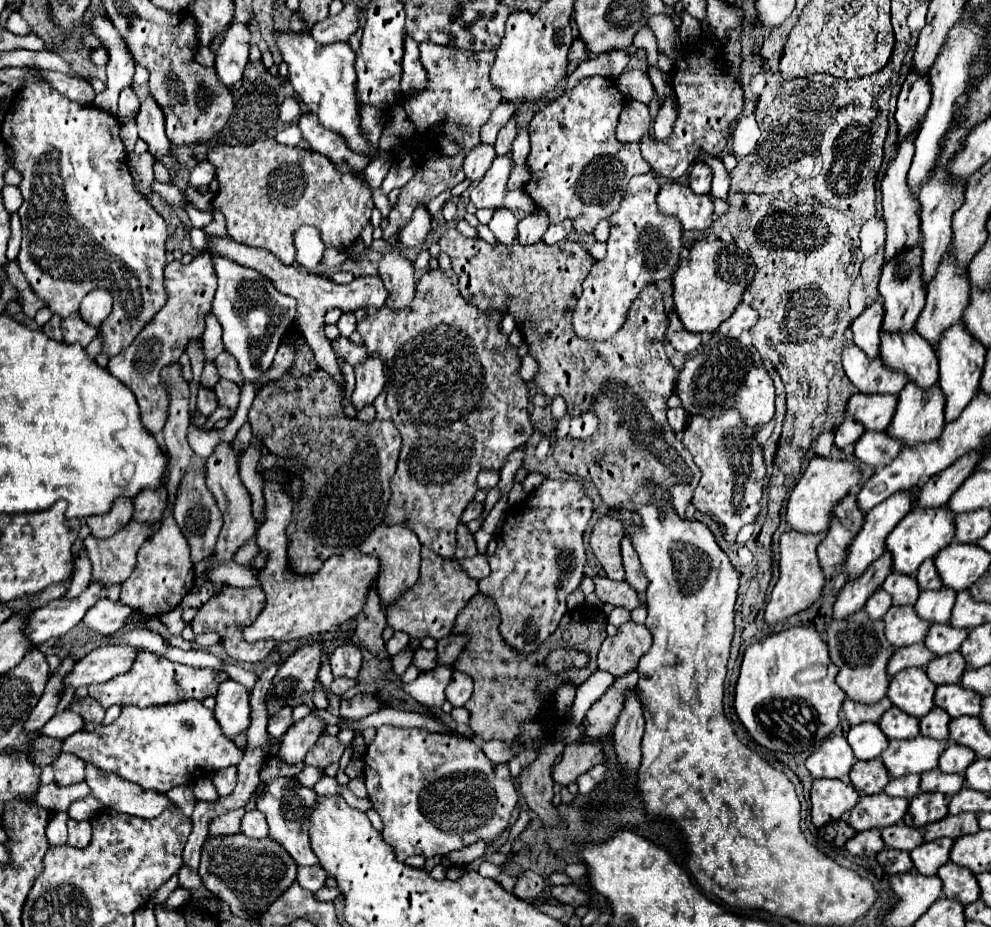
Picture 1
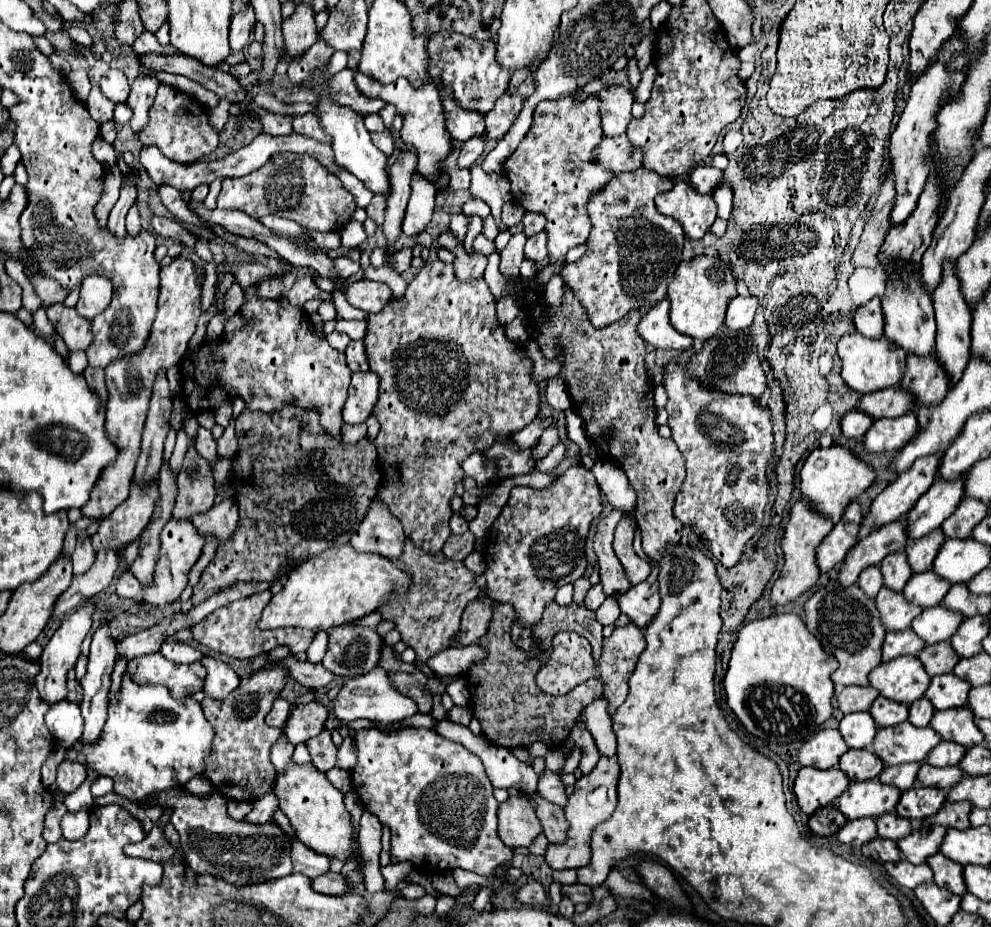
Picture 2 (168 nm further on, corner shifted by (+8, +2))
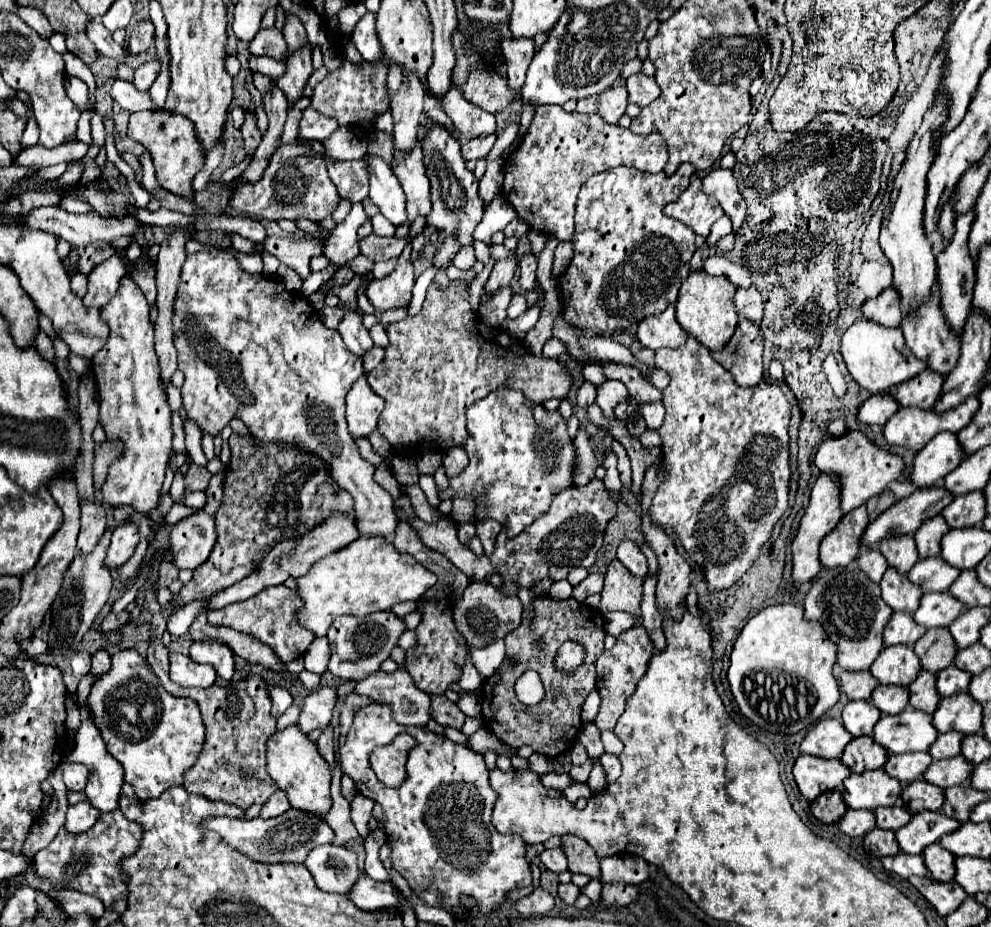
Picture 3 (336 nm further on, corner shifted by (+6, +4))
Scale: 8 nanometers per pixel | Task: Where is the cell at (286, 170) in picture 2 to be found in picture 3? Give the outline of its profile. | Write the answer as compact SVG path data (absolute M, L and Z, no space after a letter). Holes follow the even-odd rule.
M282 144L264 174L264 178L256 184L242 184L238 190L234 190L234 196L230 200L230 206L252 216L252 218L266 218L266 220L278 220L288 218L294 220L298 216L304 216L312 222L322 220L324 216L332 214L338 206L338 192L328 176L328 168L322 156L310 150L308 144Z

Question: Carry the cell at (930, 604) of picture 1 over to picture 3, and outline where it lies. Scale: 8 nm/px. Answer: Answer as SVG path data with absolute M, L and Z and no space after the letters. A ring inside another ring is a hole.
M924 558L914 564L908 578L928 592L942 592L950 588L958 574L958 568L950 568L950 564L946 564L942 558Z

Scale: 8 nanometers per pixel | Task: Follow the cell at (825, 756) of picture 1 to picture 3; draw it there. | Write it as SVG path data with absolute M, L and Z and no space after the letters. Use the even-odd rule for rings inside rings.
M822 718L802 740L802 752L820 758L840 758L852 740L840 718Z

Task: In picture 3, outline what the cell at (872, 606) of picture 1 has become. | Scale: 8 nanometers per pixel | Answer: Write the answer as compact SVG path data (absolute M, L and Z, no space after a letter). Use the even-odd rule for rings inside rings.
M864 550L858 558L858 564L860 564L860 570L874 582L880 582L882 580L882 574L886 572L888 564L886 564L886 558L882 556L880 550Z

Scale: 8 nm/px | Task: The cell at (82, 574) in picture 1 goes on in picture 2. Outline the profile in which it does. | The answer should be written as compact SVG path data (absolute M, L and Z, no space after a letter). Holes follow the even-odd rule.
M82 530L78 532L78 544L76 544L76 550L72 554L72 566L74 566L74 576L80 576L84 574L92 564L94 564L94 550L92 550L92 544L90 544L90 538L88 534Z

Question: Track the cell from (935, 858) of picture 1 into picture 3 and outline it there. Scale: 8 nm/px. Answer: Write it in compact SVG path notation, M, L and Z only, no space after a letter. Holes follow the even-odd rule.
M918 812L912 820L896 832L896 840L902 852L922 854L928 844L934 844L944 834L958 830L958 820L950 820L946 814L938 812Z

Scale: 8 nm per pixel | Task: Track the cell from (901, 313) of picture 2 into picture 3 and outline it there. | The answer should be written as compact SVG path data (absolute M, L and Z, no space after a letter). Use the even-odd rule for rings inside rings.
M936 104L926 110L924 120L908 146L906 160L894 180L890 202L884 210L884 220L880 230L880 248L894 266L894 286L900 290L902 306L908 310L912 310L918 302L924 302L930 296L930 290L936 282L936 256L922 226L922 208L926 198L926 172L930 170L930 164L934 162L934 156L936 156L934 138L946 120L948 120L948 106Z

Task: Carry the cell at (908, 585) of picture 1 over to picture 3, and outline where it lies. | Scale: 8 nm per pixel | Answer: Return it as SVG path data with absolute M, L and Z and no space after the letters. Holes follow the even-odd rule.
M914 534L886 538L880 542L880 550L886 556L888 564L900 572L908 572L918 560L916 548L914 548Z

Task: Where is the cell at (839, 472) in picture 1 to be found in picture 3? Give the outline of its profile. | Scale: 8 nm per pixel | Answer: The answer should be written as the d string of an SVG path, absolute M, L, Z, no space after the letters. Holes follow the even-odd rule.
M850 430L840 438L824 440L814 456L814 464L818 466L820 472L828 472L840 478L844 512L850 512L866 504L870 498L880 496L886 490L886 486L904 472L904 466L906 466L900 456L894 456L888 450L876 446L866 434L856 430Z

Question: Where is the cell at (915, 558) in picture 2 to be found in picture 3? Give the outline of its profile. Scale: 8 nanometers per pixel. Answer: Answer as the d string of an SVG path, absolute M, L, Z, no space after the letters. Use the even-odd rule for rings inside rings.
M940 514L924 520L920 530L914 534L916 546L918 546L918 558L938 556L940 554L940 540L948 530L950 530L950 526L946 524L946 520L942 520Z

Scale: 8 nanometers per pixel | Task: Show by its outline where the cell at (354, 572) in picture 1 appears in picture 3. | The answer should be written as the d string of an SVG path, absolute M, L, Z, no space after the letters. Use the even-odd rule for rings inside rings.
M360 536L356 542L352 542L350 546L332 552L330 556L322 558L318 564L314 564L310 568L308 574L298 578L298 594L304 600L304 608L298 614L298 620L312 630L316 636L326 636L330 624L334 622L334 618L344 616L344 614L352 614L352 616L366 616L370 612L378 612L378 610L390 610L394 604L398 602L406 602L406 600L418 600L422 598L422 594L432 588L436 584L436 576L426 570L422 564L418 564L410 554L402 554L394 548L394 544L388 538L376 536Z

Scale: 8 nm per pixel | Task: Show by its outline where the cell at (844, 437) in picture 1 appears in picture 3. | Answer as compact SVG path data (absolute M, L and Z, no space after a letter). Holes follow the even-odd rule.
M874 394L860 406L858 420L864 424L884 424L898 408L898 402L890 394Z

